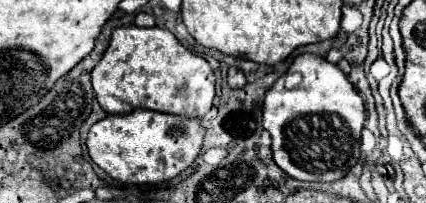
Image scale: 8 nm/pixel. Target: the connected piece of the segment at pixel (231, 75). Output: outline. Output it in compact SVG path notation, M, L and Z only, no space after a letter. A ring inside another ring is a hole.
M228 68L226 82L228 82L228 86L232 90L238 90L238 88L244 88L246 86L246 78L244 78L244 74L238 68Z

